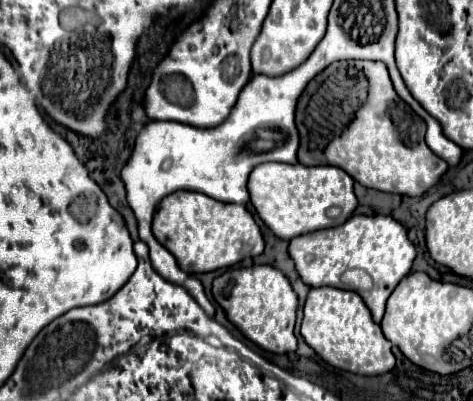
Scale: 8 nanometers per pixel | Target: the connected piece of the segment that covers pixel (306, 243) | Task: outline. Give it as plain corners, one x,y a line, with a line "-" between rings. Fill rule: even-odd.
352,215
346,223
338,227
320,229
314,233
294,237
290,241
288,253
296,263
300,279
308,287
324,287
324,285
342,287
340,275
346,269
354,267
364,269
374,279
374,287
370,291
360,291
360,297
372,311
376,323
380,323
384,315
384,305
390,291
400,283
402,277
410,273
412,261
416,257
416,249
408,239
406,229
390,215

